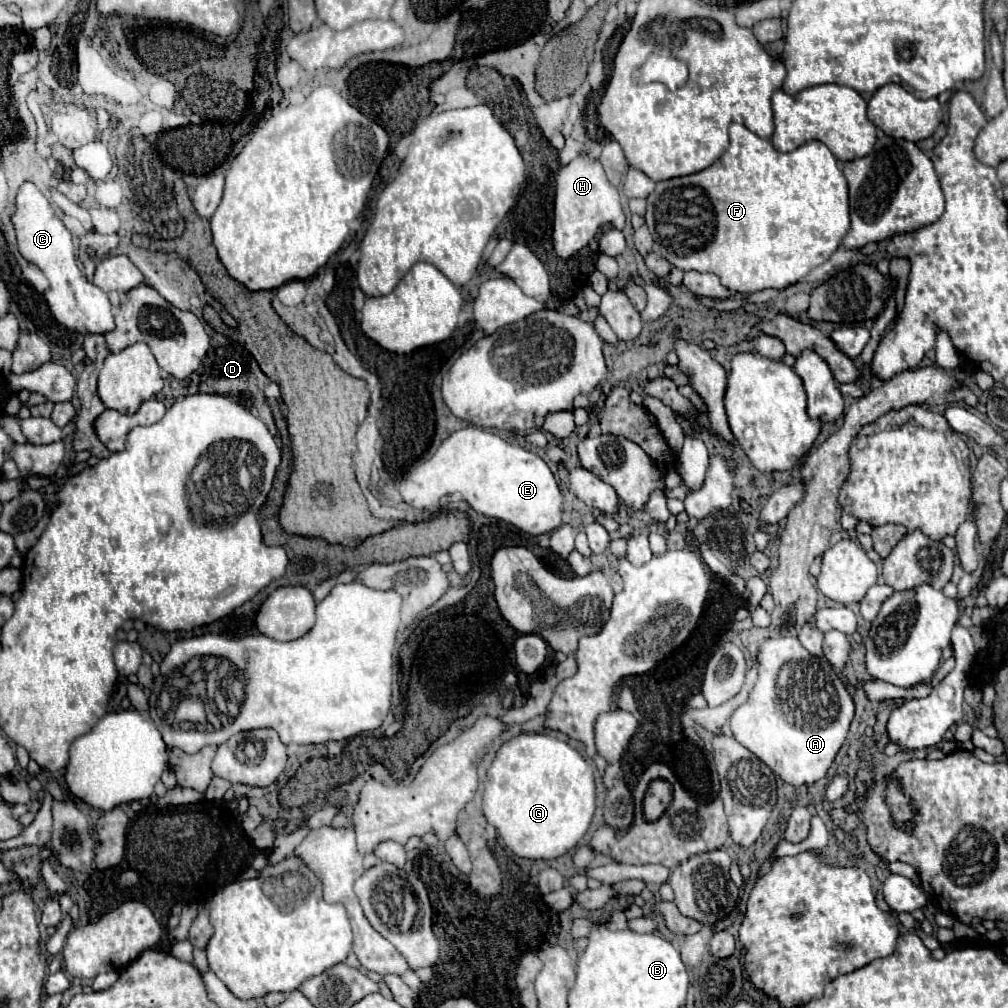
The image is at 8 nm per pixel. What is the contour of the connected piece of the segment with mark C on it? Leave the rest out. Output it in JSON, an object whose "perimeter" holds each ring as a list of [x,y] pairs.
{"perimeter":[[[30,181],[22,183],[16,195],[16,211],[12,215],[12,223],[16,229],[18,249],[22,257],[46,275],[48,289],[44,293],[48,307],[58,323],[64,323],[68,329],[80,331],[80,333],[108,333],[114,329],[114,317],[112,317],[112,305],[108,301],[108,295],[90,283],[82,271],[78,269],[74,241],[70,231],[66,229],[62,217],[54,211],[52,203],[44,197],[44,193]]]}

